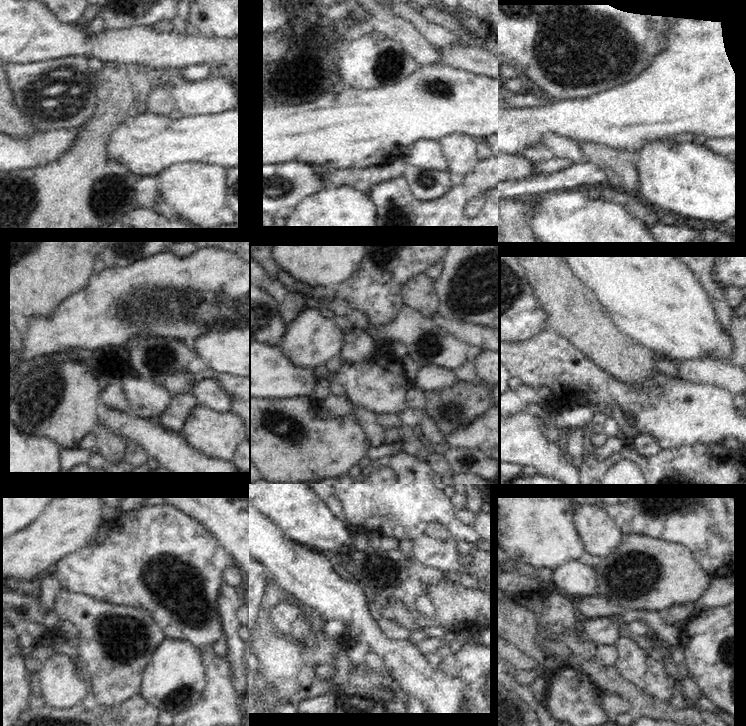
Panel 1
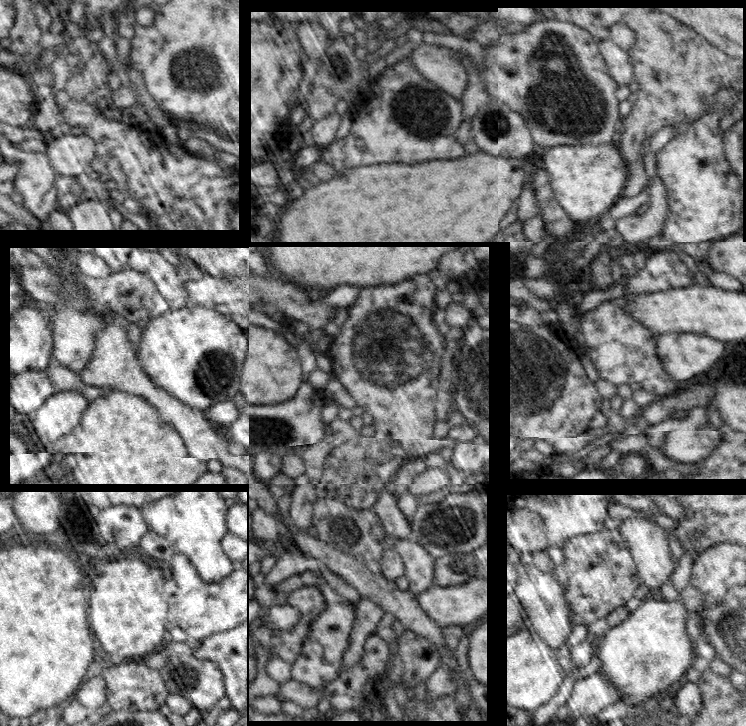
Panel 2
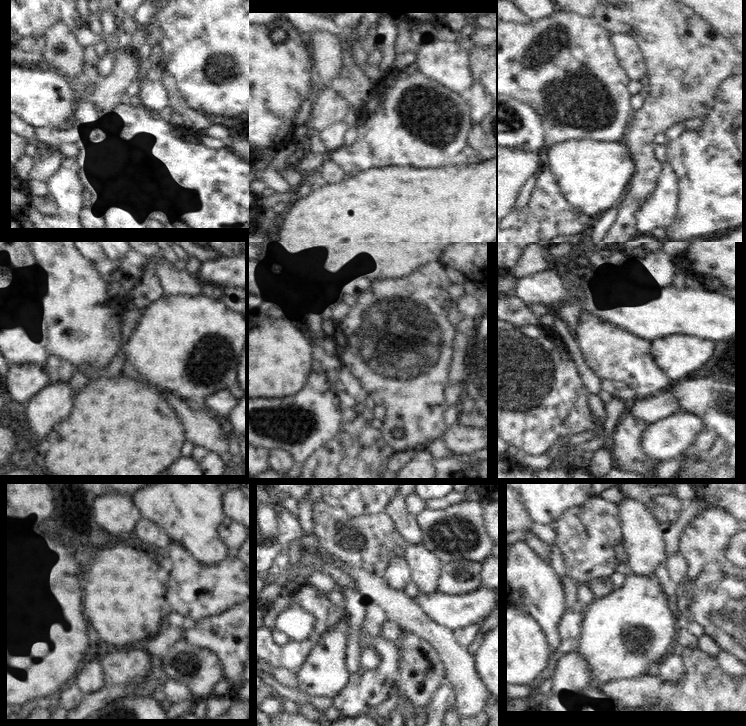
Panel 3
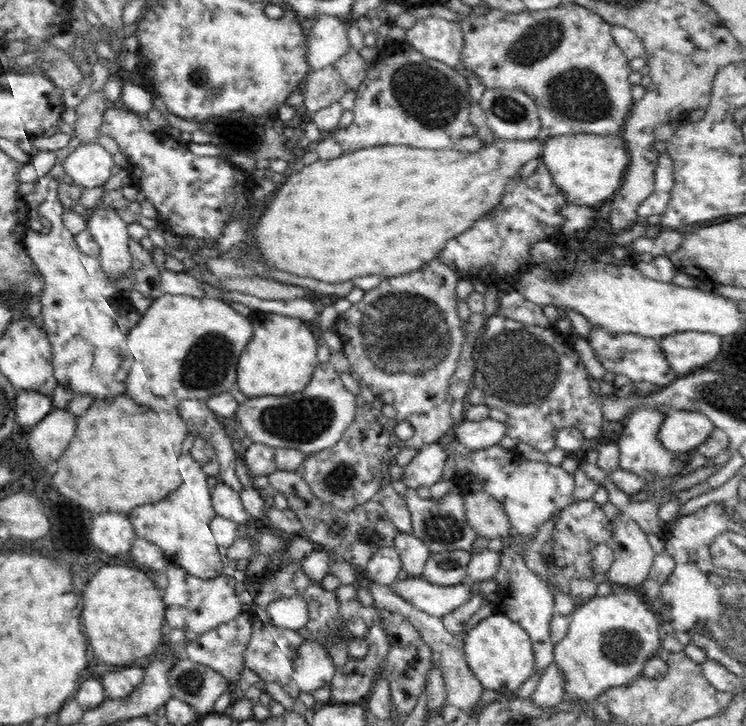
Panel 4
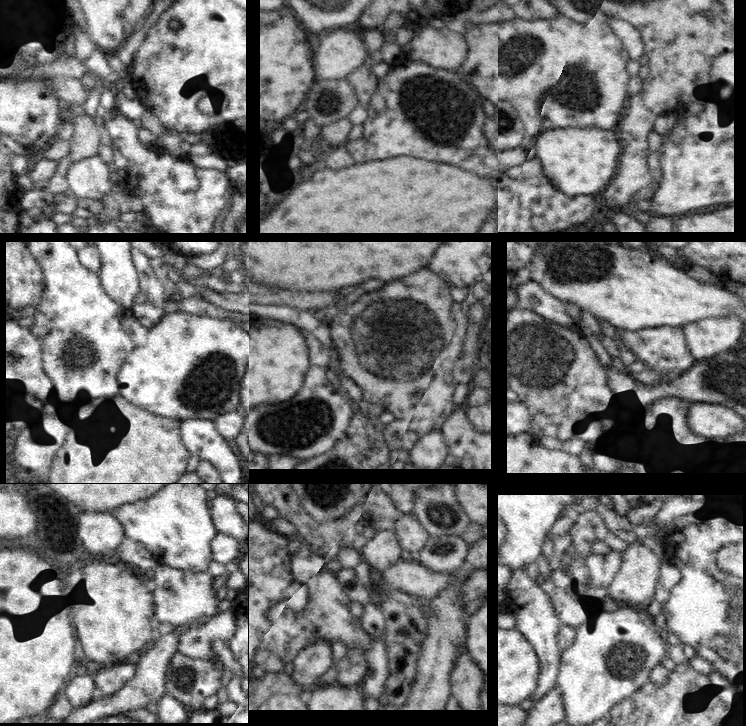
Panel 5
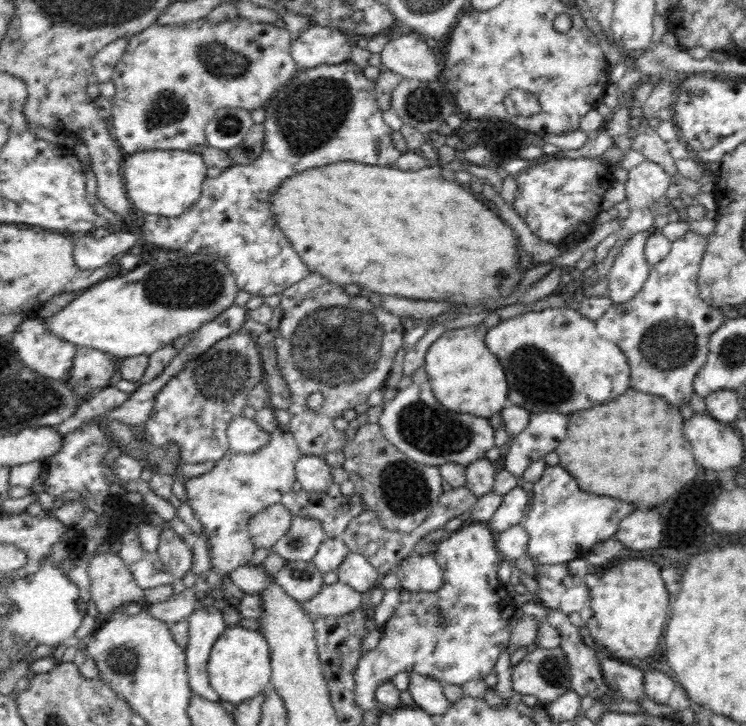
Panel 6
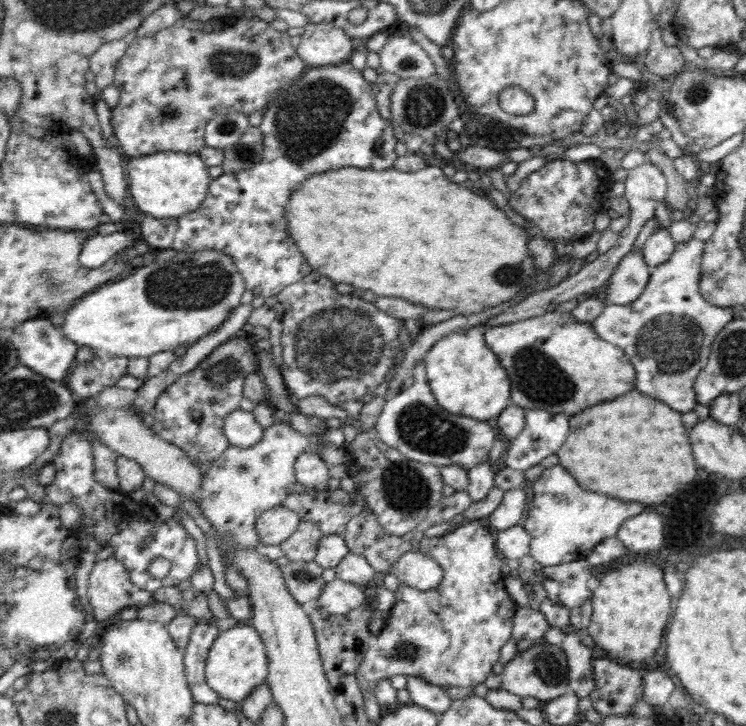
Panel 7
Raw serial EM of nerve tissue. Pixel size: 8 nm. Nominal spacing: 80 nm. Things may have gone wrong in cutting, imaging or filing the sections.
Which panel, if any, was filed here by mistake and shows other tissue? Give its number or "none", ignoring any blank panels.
1

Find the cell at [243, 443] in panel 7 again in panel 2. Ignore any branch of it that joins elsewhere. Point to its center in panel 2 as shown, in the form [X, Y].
[469, 455]

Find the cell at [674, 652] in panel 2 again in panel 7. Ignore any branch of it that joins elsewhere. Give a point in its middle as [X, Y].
[137, 657]

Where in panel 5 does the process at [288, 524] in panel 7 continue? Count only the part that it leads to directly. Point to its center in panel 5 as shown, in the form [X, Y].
[480, 503]

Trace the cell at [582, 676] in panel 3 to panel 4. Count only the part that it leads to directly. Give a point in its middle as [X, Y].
[550, 692]

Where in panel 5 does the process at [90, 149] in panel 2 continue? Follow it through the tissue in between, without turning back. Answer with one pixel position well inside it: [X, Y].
[88, 179]

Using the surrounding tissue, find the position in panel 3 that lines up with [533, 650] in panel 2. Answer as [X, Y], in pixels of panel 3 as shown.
[521, 624]

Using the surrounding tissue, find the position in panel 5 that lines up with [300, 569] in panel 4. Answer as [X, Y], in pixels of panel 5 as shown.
[290, 572]

